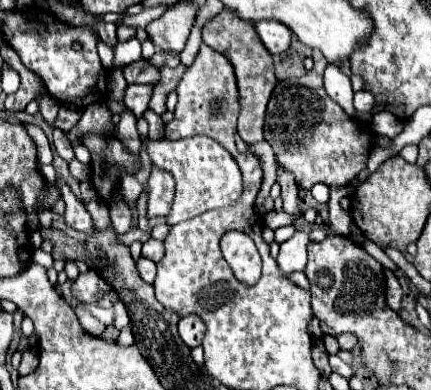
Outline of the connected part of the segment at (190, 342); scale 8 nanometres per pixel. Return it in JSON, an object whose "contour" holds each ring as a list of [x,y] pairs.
{"contour":[[[188,315],[180,319],[178,333],[189,348],[194,348],[202,343],[206,331],[204,322],[198,315]]]}

